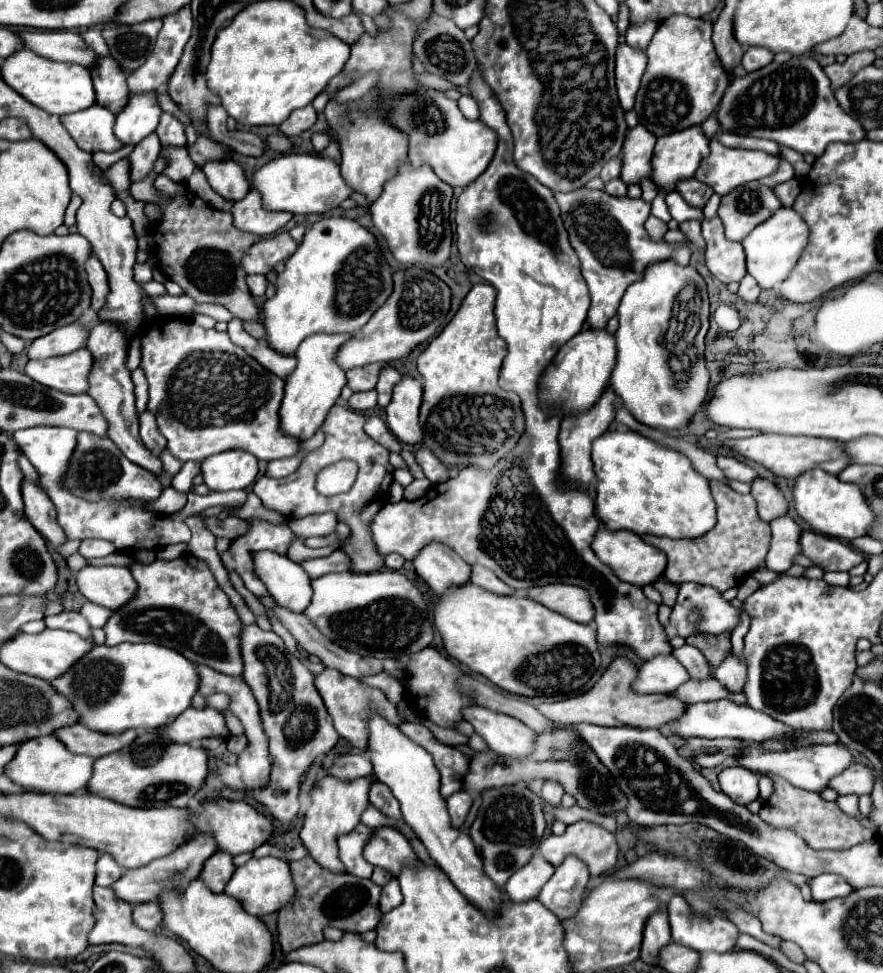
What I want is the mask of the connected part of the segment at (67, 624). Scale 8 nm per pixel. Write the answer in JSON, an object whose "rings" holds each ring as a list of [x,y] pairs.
{"rings":[[[60,612],[56,616],[48,616],[46,618],[48,628],[62,628],[62,630],[70,630],[76,632],[78,636],[82,636],[84,640],[92,640],[92,626],[88,624],[88,620],[80,614],[80,612]]]}

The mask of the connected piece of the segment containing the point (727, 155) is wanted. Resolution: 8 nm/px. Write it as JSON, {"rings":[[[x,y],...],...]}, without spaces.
{"rings":[[[716,138],[710,140],[710,154],[700,162],[694,178],[708,184],[716,194],[724,196],[728,192],[732,192],[736,186],[744,184],[744,182],[752,182],[752,180],[760,180],[768,174],[772,174],[778,168],[780,158],[770,156],[766,152],[754,152],[754,150],[736,150],[736,148],[726,148],[724,144],[720,144]]]}

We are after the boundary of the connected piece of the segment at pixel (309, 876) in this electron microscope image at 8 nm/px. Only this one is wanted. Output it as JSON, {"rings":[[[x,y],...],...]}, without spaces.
{"rings":[[[310,856],[288,864],[292,870],[292,880],[296,882],[296,894],[278,912],[278,944],[284,954],[324,940],[322,930],[326,924],[336,926],[344,932],[358,934],[374,930],[380,924],[382,912],[378,908],[378,898],[382,888],[370,878],[356,878],[346,872],[342,874],[326,870],[318,866]]]}

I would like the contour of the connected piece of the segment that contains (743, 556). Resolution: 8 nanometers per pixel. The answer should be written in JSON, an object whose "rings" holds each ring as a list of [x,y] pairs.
{"rings":[[[712,480],[710,482],[712,496],[718,506],[718,524],[704,536],[692,538],[688,542],[672,542],[670,538],[652,538],[644,536],[644,540],[668,556],[668,566],[664,576],[672,584],[696,582],[714,586],[720,592],[740,584],[754,570],[764,566],[768,552],[768,524],[760,520],[756,512],[756,502],[750,494],[738,494],[730,486]]]}

